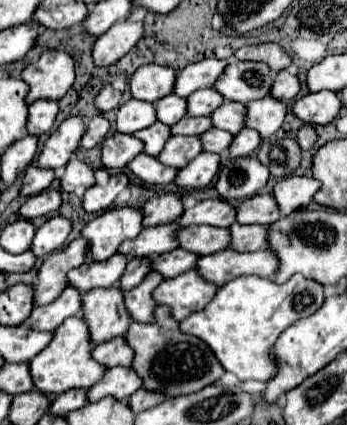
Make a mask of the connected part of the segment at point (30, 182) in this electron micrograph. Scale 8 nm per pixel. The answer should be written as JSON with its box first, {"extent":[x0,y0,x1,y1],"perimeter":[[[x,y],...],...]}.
{"extent":[19,164,53,198],"perimeter":[[[31,164],[31,166],[25,170],[19,196],[29,198],[29,196],[35,196],[35,194],[41,194],[43,190],[49,188],[51,180],[53,180],[53,170],[45,170],[45,168],[39,168],[39,166]]]}

